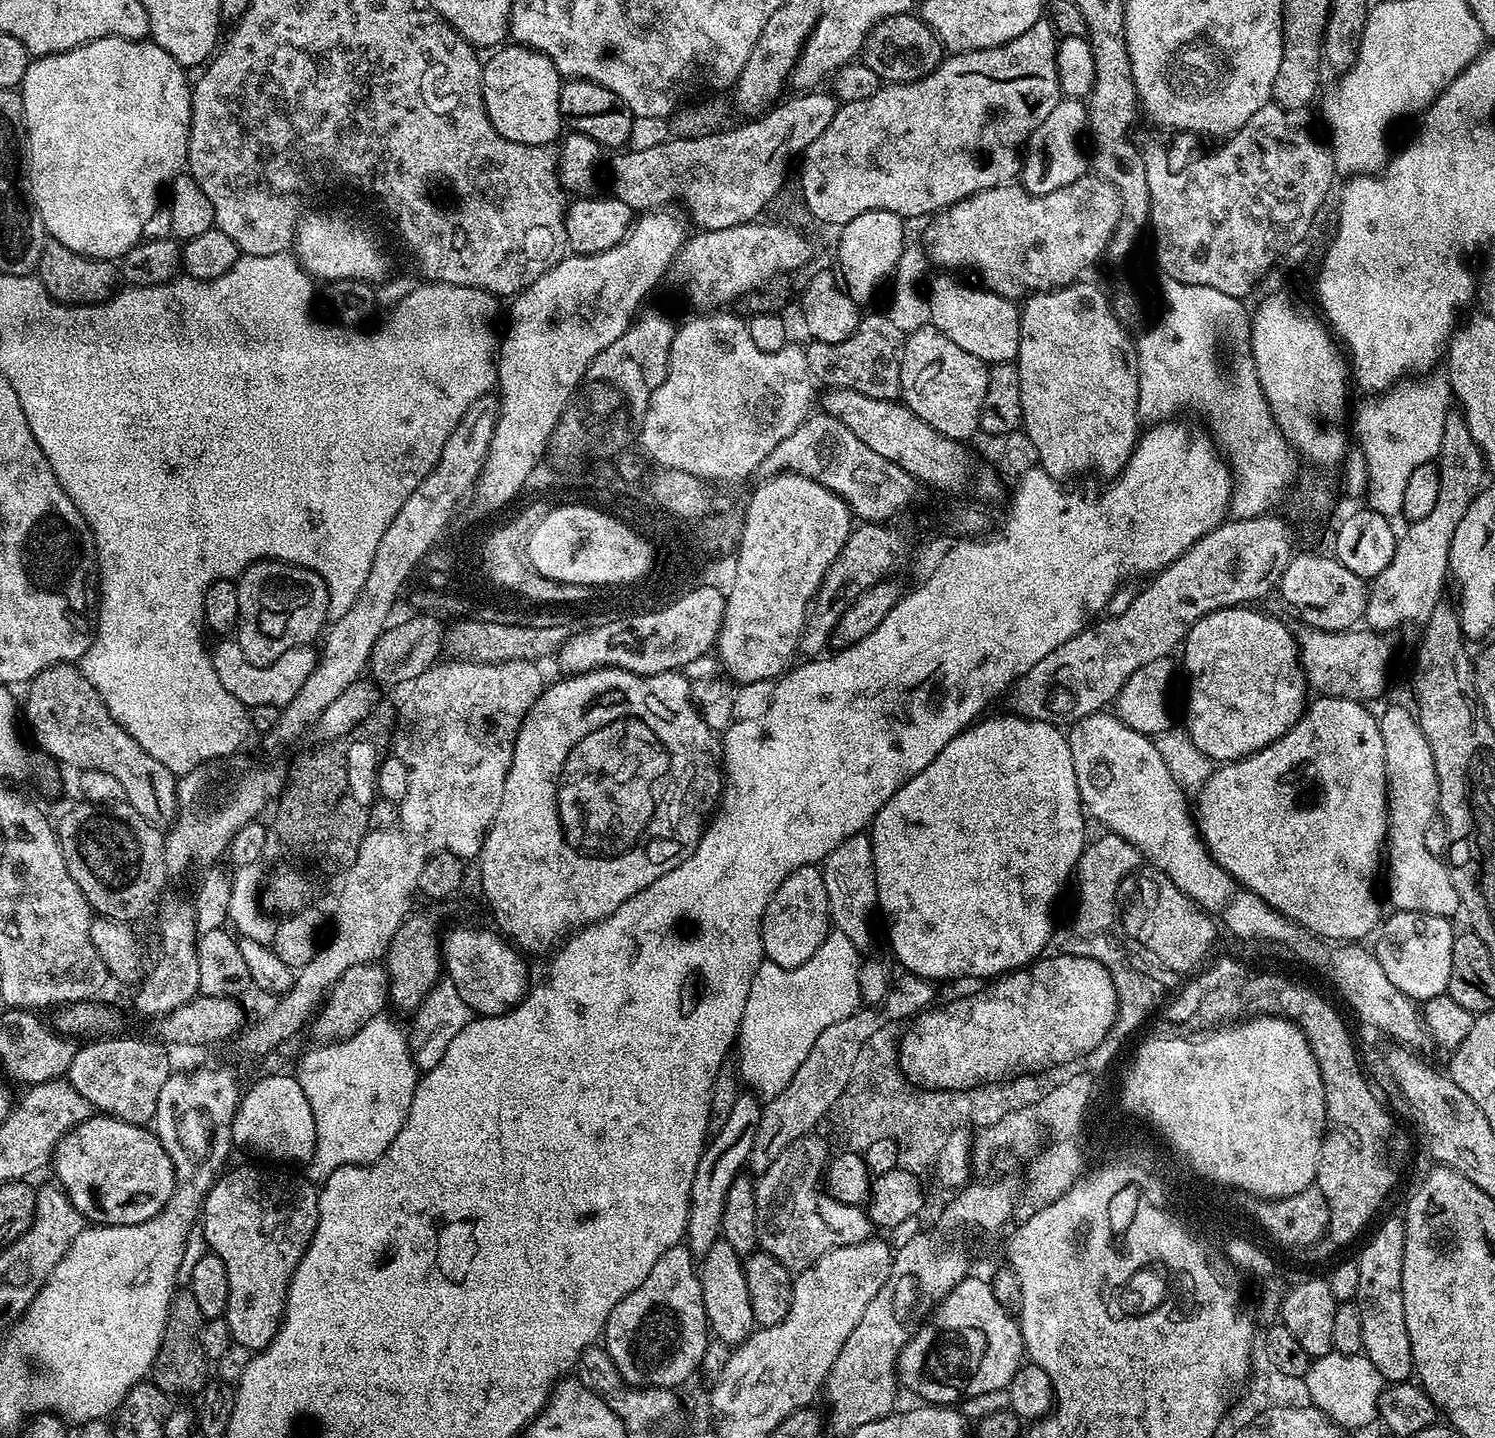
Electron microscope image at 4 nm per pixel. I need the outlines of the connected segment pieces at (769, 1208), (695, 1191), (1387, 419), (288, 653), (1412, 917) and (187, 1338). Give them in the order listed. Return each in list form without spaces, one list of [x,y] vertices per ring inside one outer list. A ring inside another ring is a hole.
[[[816,1135],[796,1136],[792,1144],[787,1145],[780,1154],[775,1156],[773,1164],[764,1172],[759,1173],[758,1179],[755,1181],[755,1192],[757,1234],[764,1232],[764,1228],[776,1228],[776,1224],[780,1224],[780,1228],[792,1228],[792,1232],[788,1232],[788,1236],[812,1236],[812,1256],[817,1259],[832,1249],[856,1245],[858,1242],[871,1239],[874,1225],[861,1205],[841,1203],[822,1187],[822,1177],[825,1175],[830,1159],[830,1151],[828,1152],[823,1138]]]
[[[750,1092],[740,1095],[732,1104],[720,1130],[713,1133],[701,1154],[690,1188],[690,1210],[688,1211],[685,1239],[692,1255],[702,1258],[719,1239],[723,1209],[727,1192],[733,1180],[741,1173],[748,1161],[755,1133],[760,1122],[763,1105]],[[743,1166],[743,1168],[741,1168]]]
[[[1444,378],[1431,383],[1422,381],[1393,385],[1385,393],[1371,399],[1374,401],[1364,405],[1356,416],[1356,438],[1364,458],[1362,466],[1367,507],[1369,511],[1380,516],[1394,518],[1394,515],[1398,516],[1401,513],[1402,491],[1405,490],[1411,474],[1418,466],[1431,463],[1440,452],[1445,418],[1450,414],[1449,406],[1452,406],[1451,389]]]
[[[235,639],[217,640],[220,641],[217,642],[216,649],[210,653],[214,674],[218,674],[218,682],[222,682],[222,686],[226,686],[226,690],[230,690],[230,694],[234,694],[234,698],[238,698],[238,702],[242,702],[249,709],[263,704],[283,709],[302,688],[302,682],[306,682],[306,678],[316,668],[317,653],[311,652],[312,648],[308,646],[286,649],[280,657],[274,658],[268,665],[255,665],[243,656]]]
[[[1393,911],[1391,915],[1389,920],[1387,917],[1383,921],[1380,941],[1374,945],[1376,957],[1382,970],[1386,972],[1386,978],[1390,978],[1390,982],[1394,982],[1394,986],[1398,986],[1402,994],[1417,1002],[1445,995],[1450,982],[1450,962],[1454,958],[1454,942],[1457,938],[1457,933],[1452,932],[1453,921],[1447,916],[1421,912]]]
[[[187,1286],[177,1287],[172,1294],[170,1310],[166,1318],[166,1330],[162,1334],[160,1349],[150,1373],[151,1383],[157,1384],[167,1396],[173,1398],[193,1396],[196,1398],[208,1385],[210,1361],[208,1355],[202,1350],[200,1341],[200,1332],[204,1329],[204,1321],[202,1310],[198,1310],[198,1301],[195,1300],[191,1290]]]

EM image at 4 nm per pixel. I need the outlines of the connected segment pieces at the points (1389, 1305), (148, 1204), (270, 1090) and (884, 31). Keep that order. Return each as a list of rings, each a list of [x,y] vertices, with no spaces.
[[[1403,1219],[1384,1220],[1380,1224],[1380,1229],[1369,1238],[1368,1245],[1358,1253],[1360,1285],[1356,1300],[1362,1318],[1362,1352],[1388,1382],[1407,1381],[1414,1372],[1412,1342],[1406,1328],[1406,1314],[1402,1302],[1402,1258],[1405,1242],[1406,1230]]]
[[[93,1114],[88,1119],[83,1120],[76,1128],[71,1128],[64,1137],[58,1142],[56,1152],[52,1155],[50,1161],[51,1171],[56,1171],[55,1179],[58,1181],[59,1187],[70,1198],[70,1202],[77,1210],[83,1214],[85,1221],[91,1222],[96,1226],[106,1224],[137,1224],[138,1222],[146,1222],[150,1218],[154,1218],[166,1206],[166,1202],[170,1202],[170,1198],[174,1194],[178,1183],[178,1173],[174,1162],[170,1160],[170,1154],[166,1152],[162,1146],[162,1142],[157,1138],[155,1131],[151,1127],[143,1124],[131,1124],[125,1120],[118,1120],[115,1116],[105,1116],[103,1114]]]
[[[272,1074],[256,1081],[241,1095],[232,1123],[232,1143],[276,1160],[309,1163],[316,1149],[317,1126],[310,1102],[295,1075]]]
[[[914,14],[891,16],[885,20],[879,20],[872,27],[866,52],[867,55],[872,55],[870,65],[874,74],[880,81],[888,84],[909,84],[915,80],[921,80],[926,74],[934,71],[946,55],[946,49],[939,38]]]

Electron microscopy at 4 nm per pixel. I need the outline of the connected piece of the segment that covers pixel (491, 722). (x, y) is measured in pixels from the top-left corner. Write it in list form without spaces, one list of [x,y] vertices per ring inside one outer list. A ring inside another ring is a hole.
[[[448,658],[445,664],[433,662],[414,678],[395,685],[396,714],[391,729],[391,755],[398,757],[408,771],[400,807],[400,844],[408,844],[412,864],[423,864],[438,852],[452,852],[459,857],[479,857],[484,835],[492,824],[496,803],[504,789],[504,779],[512,761],[518,730],[526,714],[546,687],[540,664],[531,660],[469,660]]]

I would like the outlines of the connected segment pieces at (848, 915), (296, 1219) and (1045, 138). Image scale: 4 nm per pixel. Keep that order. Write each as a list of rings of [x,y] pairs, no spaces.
[[[867,835],[848,836],[819,865],[822,886],[826,890],[823,903],[832,915],[831,927],[841,932],[864,954],[872,944],[872,912],[877,911],[876,875],[872,869],[872,842]]]
[[[248,1164],[231,1168],[218,1177],[204,1200],[202,1227],[211,1255],[222,1258],[230,1282],[230,1298],[222,1318],[230,1326],[235,1343],[259,1350],[271,1343],[280,1329],[292,1275],[316,1229],[320,1197],[317,1185],[303,1175],[291,1176],[288,1172],[271,1172],[268,1168],[251,1168]]]
[[[1062,98],[1056,103],[1054,110],[1046,114],[1046,122],[1042,122],[1032,131],[1018,177],[1028,195],[1050,194],[1062,186],[1070,186],[1085,179],[1090,160],[1085,149],[1084,152],[1080,149],[1080,135],[1085,135],[1087,122],[1088,109],[1083,99]]]

